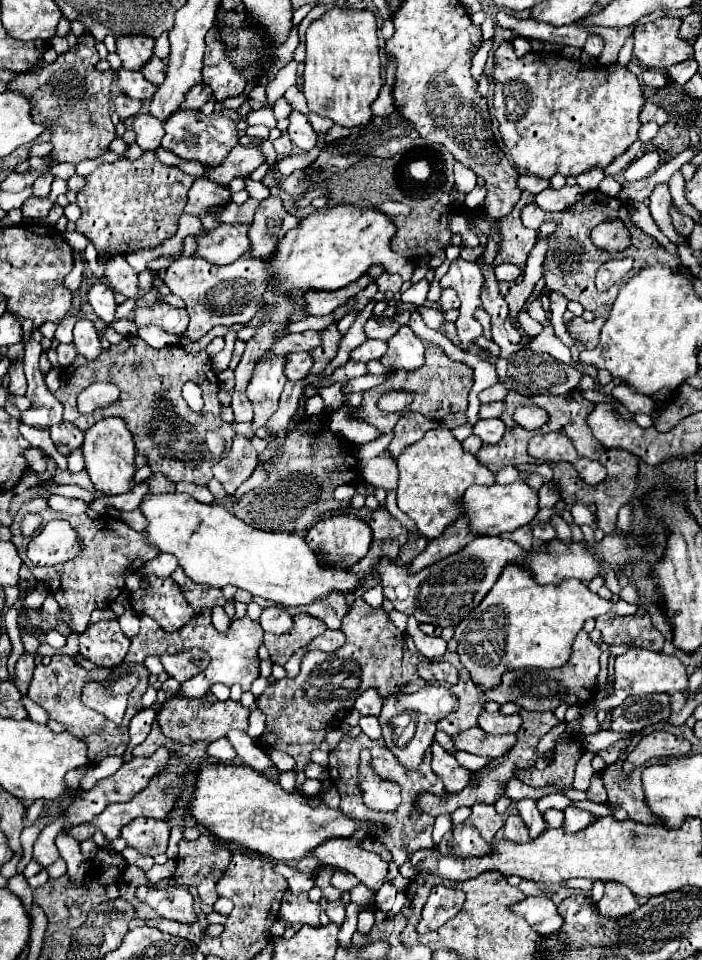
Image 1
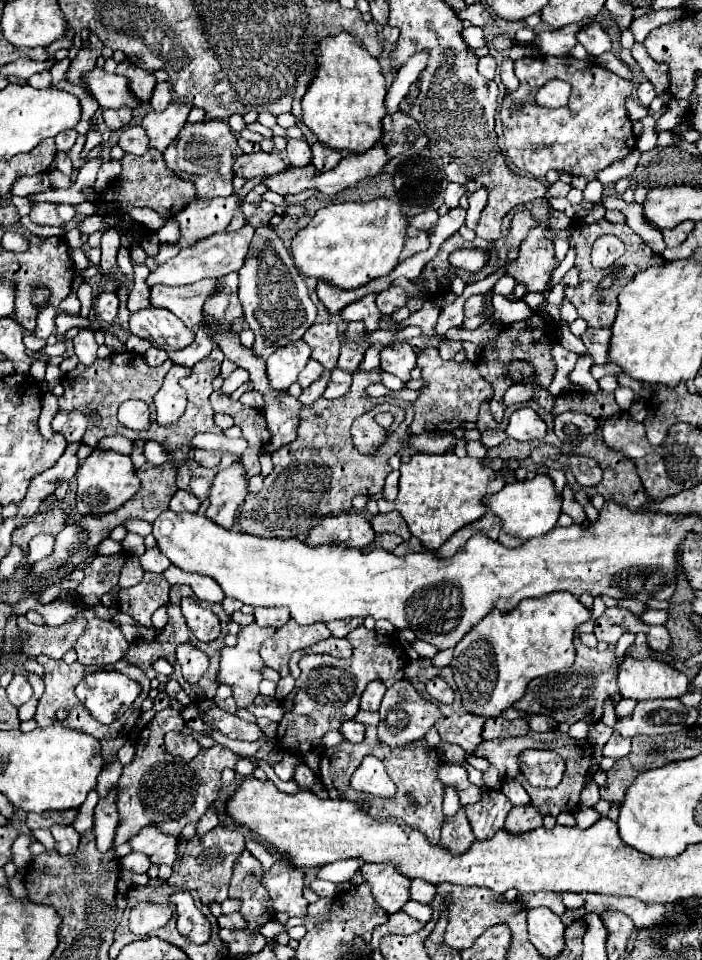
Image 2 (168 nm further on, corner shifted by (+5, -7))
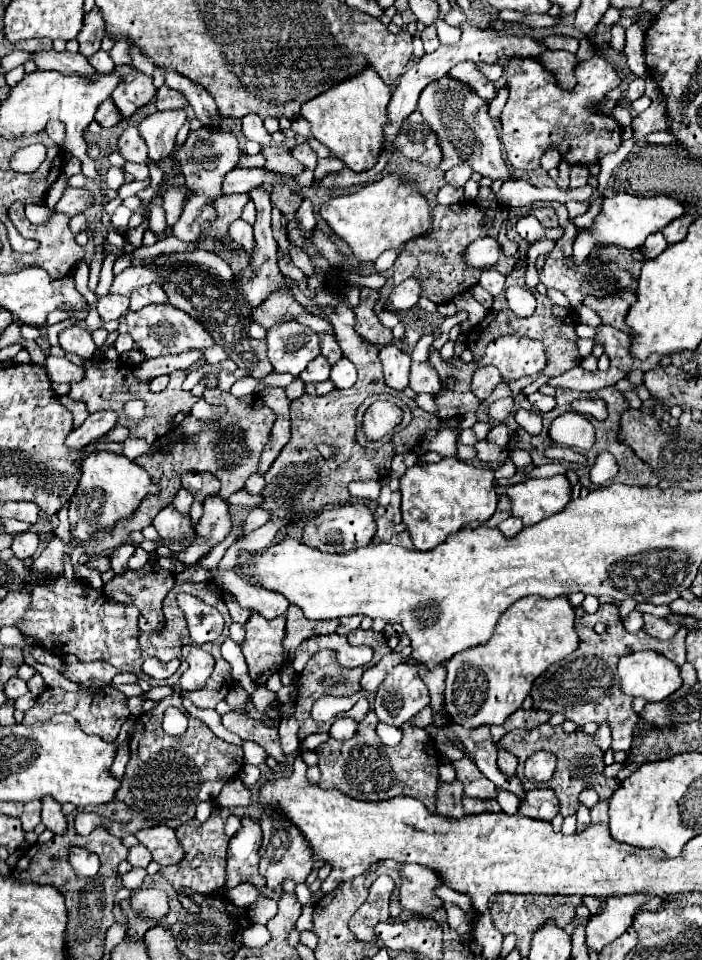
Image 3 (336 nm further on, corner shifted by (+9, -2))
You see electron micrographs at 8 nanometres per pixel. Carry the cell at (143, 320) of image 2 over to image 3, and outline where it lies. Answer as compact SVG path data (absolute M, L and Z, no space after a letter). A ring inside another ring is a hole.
M147 305L139 311L129 311L127 313L127 327L129 335L133 341L139 345L139 349L147 357L159 357L159 355L177 355L189 349L201 349L205 351L207 347L213 345L211 335L203 329L203 325L195 319L191 319L187 313L175 309L173 305Z

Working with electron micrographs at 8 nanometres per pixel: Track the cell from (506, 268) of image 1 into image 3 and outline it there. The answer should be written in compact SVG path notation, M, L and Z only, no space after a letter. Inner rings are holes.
M485 269L481 273L481 279L479 279L479 285L483 289L487 289L491 295L499 295L503 291L503 285L505 285L505 277L495 271L495 269Z

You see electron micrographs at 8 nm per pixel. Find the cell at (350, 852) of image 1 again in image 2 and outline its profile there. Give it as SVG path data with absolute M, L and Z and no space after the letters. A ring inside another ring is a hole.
M393 862L363 864L361 872L365 876L365 882L371 884L373 894L379 898L379 906L383 906L385 912L401 912L401 908L411 900L411 878L401 874Z

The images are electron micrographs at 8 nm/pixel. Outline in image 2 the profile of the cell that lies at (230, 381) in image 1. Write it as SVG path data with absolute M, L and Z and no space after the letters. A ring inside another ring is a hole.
M237 368L237 370L235 370L235 372L233 372L225 382L223 382L223 388L221 388L221 390L223 390L225 394L233 394L233 392L235 392L243 382L247 382L247 380L249 380L247 372Z

